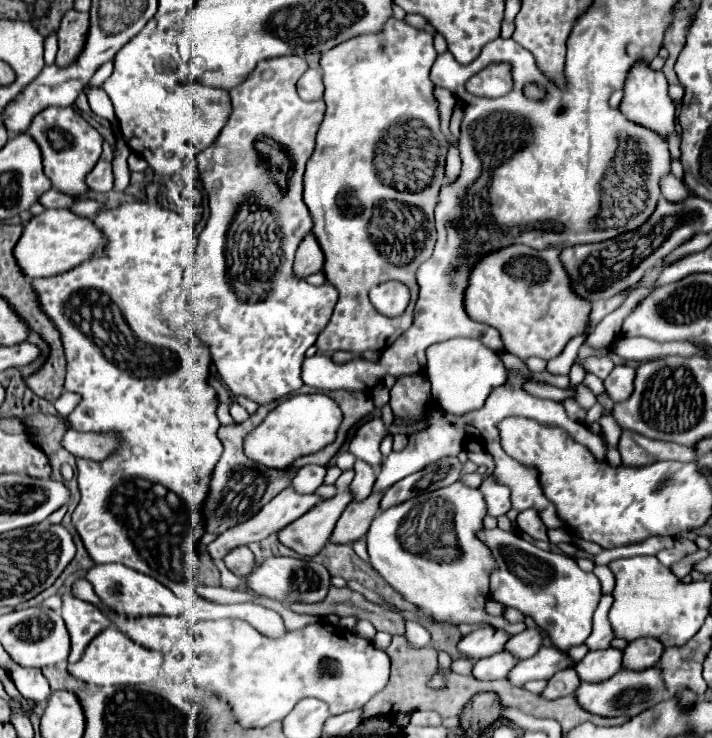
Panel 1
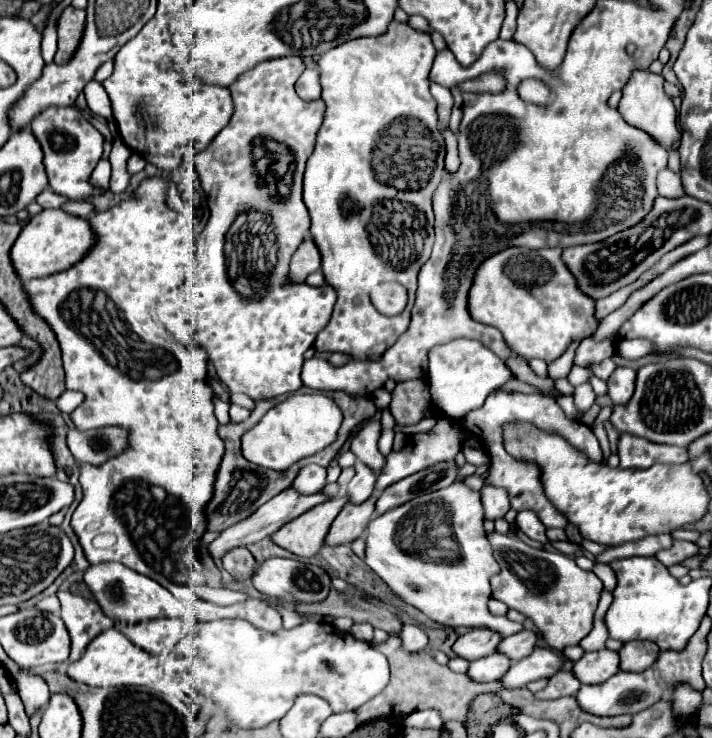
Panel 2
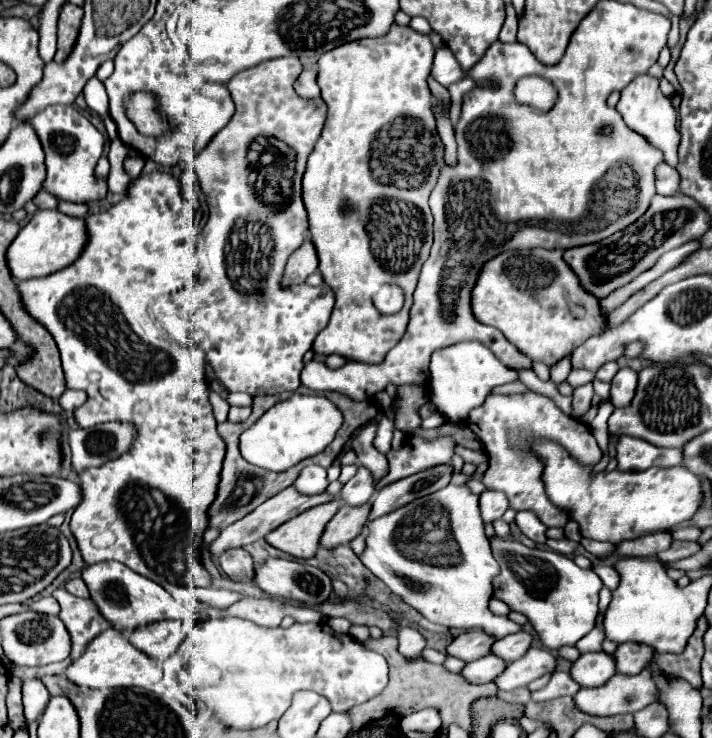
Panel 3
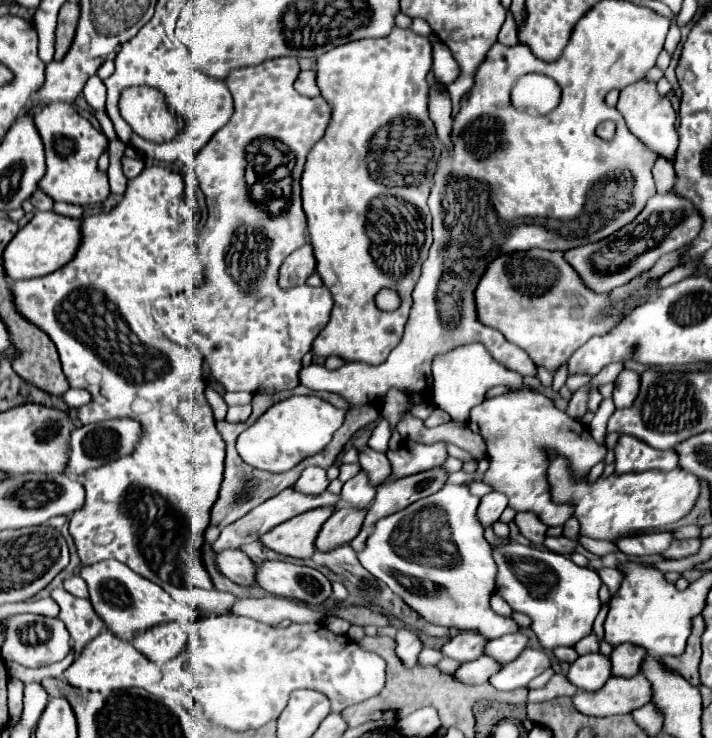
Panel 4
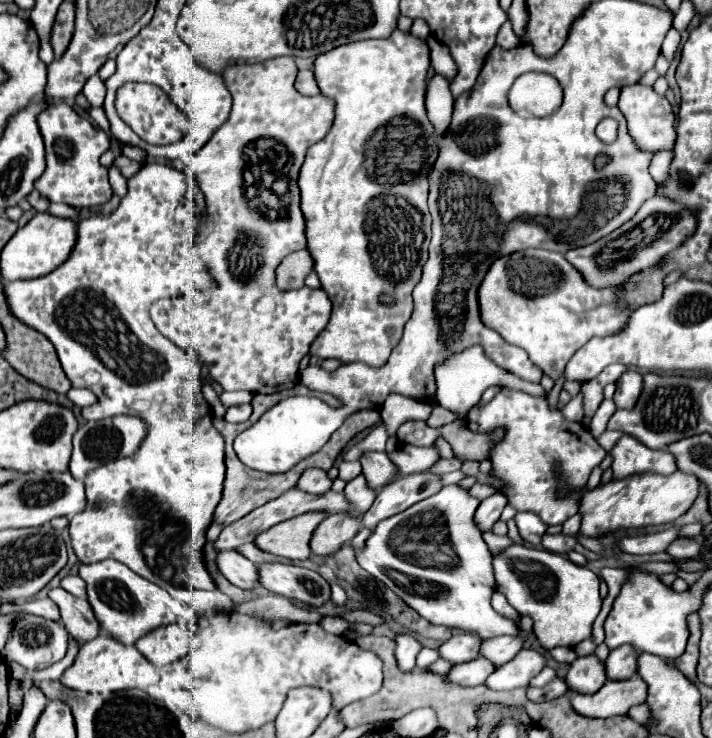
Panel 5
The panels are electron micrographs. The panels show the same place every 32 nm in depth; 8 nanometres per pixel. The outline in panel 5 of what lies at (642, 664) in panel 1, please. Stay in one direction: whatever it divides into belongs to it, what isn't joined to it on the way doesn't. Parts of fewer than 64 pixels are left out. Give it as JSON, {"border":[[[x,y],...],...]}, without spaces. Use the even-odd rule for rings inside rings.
{"border":[[[630,644],[612,650],[606,660],[608,678],[618,678],[618,680],[632,678],[638,670],[638,656],[640,656],[638,650],[634,650]]]}

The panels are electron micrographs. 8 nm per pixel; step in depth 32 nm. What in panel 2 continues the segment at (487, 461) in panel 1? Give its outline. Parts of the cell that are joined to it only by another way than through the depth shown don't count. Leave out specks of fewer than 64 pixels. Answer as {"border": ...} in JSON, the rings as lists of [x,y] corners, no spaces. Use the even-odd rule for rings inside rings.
{"border":[[[464,446],[462,452],[464,452],[466,460],[472,462],[472,464],[476,464],[476,466],[482,466],[482,464],[490,466],[490,458],[488,458],[488,454],[484,454],[482,450],[472,450],[472,448],[466,448],[466,446]]]}

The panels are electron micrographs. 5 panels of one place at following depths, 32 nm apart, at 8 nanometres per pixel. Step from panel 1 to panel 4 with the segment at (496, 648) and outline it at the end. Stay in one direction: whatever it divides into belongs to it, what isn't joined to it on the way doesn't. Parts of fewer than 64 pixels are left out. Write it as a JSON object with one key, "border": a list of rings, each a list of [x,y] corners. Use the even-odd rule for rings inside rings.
{"border":[[[462,632],[458,636],[454,636],[444,648],[442,654],[448,658],[454,658],[458,662],[462,662],[462,658],[466,660],[476,660],[484,654],[484,646],[488,644],[488,638],[482,636],[480,632]]]}

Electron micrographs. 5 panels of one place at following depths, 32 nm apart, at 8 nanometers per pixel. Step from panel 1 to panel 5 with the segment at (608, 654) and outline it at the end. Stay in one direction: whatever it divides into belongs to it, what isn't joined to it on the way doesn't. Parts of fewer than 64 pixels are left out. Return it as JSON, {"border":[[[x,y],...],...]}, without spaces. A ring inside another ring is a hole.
{"border":[[[594,654],[576,658],[576,662],[570,664],[570,670],[566,674],[566,682],[574,692],[596,692],[604,682],[608,680],[606,676],[606,662],[600,660]]]}

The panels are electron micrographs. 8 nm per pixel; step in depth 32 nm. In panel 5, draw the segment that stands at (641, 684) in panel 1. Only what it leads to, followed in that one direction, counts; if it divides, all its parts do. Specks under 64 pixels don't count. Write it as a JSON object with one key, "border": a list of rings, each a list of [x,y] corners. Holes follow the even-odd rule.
{"border":[[[636,674],[628,680],[608,680],[594,694],[574,694],[572,706],[582,716],[608,718],[608,716],[628,714],[632,706],[644,704],[646,696],[648,696],[648,686]]]}

